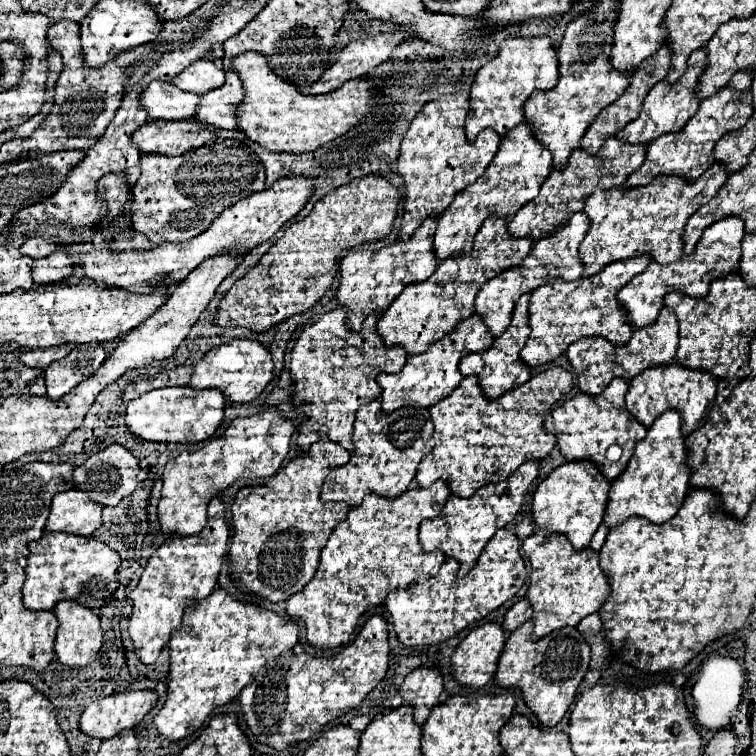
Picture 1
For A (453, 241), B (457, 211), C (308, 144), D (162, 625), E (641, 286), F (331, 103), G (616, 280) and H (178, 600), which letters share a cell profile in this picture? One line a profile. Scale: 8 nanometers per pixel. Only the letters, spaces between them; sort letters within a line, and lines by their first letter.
A B
C F
D H
E
G

